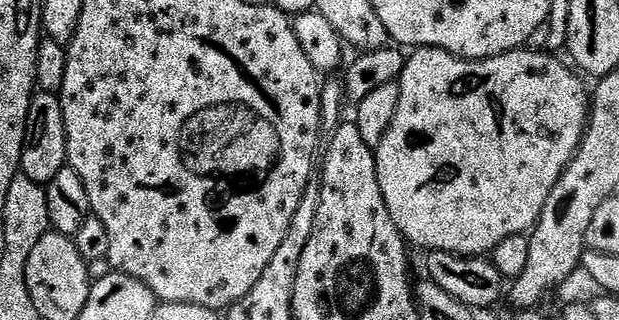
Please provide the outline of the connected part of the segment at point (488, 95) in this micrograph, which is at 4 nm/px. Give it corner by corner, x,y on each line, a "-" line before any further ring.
426,47
416,48
412,53
415,54
407,57
403,73
397,82
401,91
397,115
393,115
389,131
385,131
385,139
381,139
381,143
374,146
377,183
381,183
385,207
389,207
389,215
399,228
399,234
414,248
416,245
417,248
423,249
422,251
456,253
462,257
490,254
491,250
497,247
497,243
501,243
501,239
509,239
518,233
526,234
539,222
539,216
545,203
549,203
553,187
557,187
557,183
563,178
563,173
579,149
583,132
587,130
589,89
579,82
580,74
570,64
562,65
558,56
546,51
539,52
524,47
511,53
487,57
483,61
468,61
466,57
454,57
443,49

